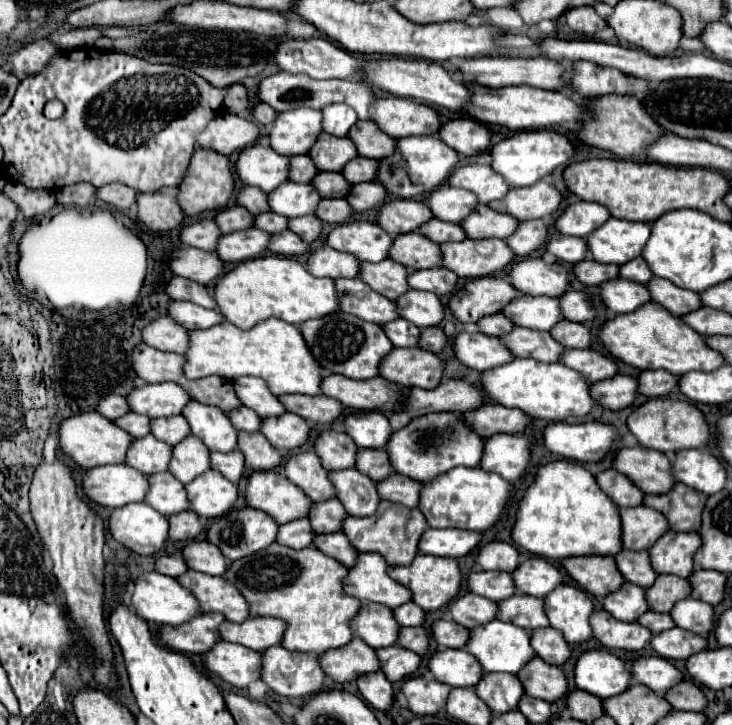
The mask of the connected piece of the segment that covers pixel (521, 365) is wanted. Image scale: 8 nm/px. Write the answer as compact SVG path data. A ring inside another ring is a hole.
M515 358L513 362L487 370L483 376L483 390L495 402L507 408L519 408L531 418L541 418L547 422L561 422L571 416L587 416L595 406L591 398L591 384L575 370L563 366L561 362L545 364L533 358Z

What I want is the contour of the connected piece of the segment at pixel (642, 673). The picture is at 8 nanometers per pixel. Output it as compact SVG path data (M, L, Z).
M661 656L635 660L631 672L639 684L649 686L651 690L655 690L655 694L665 694L667 690L671 690L671 686L677 686L679 682L685 680L683 672Z

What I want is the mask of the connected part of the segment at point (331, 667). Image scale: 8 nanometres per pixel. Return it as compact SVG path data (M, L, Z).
M353 638L347 646L339 650L327 650L319 658L321 668L333 682L353 682L361 674L379 672L379 660L375 658L375 650L367 646L361 638Z

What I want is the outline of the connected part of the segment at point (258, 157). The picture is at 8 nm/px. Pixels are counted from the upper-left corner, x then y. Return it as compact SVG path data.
M253 144L241 150L235 164L239 178L247 186L257 186L261 190L275 190L283 182L289 182L289 158L271 150L271 146Z

